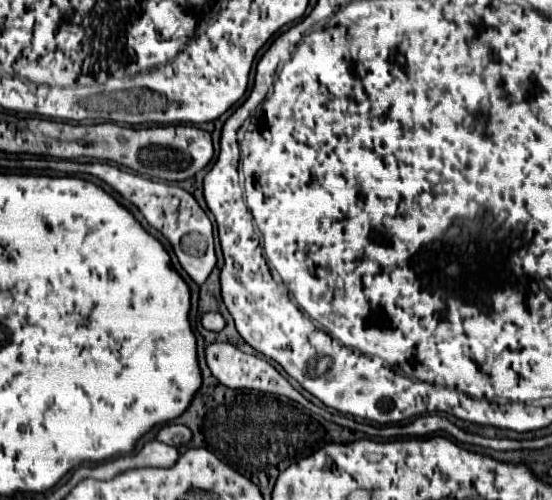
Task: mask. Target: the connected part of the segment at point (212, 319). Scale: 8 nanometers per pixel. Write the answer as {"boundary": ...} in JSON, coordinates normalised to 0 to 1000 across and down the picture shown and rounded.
{"boundary":[[[371,626],[364,634],[364,650],[375,658],[375,662],[400,662],[408,654],[408,638],[397,630],[397,626]]]}

